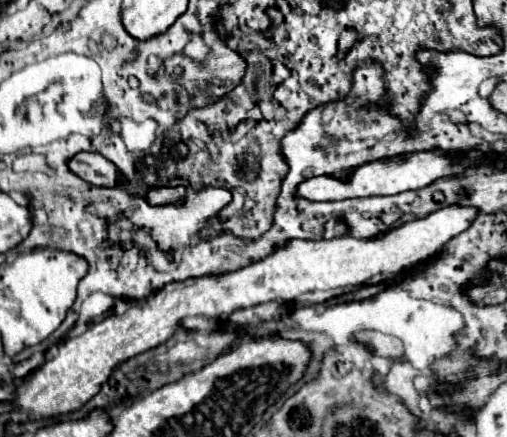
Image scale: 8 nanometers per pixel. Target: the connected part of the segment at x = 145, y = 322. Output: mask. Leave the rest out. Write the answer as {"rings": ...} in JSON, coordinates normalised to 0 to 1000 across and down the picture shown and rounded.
{"rings":[[[884,469],[832,501],[805,506],[730,547],[702,547],[694,538],[659,542],[647,551],[576,547],[560,565],[544,565],[536,584],[469,620],[331,648],[280,693],[264,693],[245,721],[217,721],[197,739],[185,739],[158,771],[126,780],[118,789],[118,808],[63,849],[32,890],[32,927],[39,941],[59,941],[63,959],[150,941],[197,895],[237,831],[327,785],[359,748],[359,730],[367,725],[398,721],[438,735],[469,707],[505,703],[529,689],[576,693],[592,670],[718,652],[746,625],[785,629],[801,611],[856,588],[888,547],[919,529],[935,510],[939,492],[939,474]]]}

